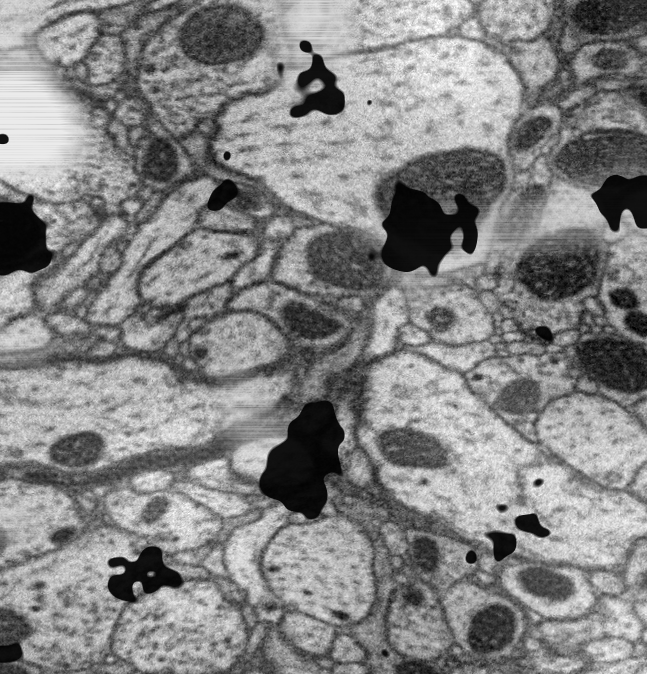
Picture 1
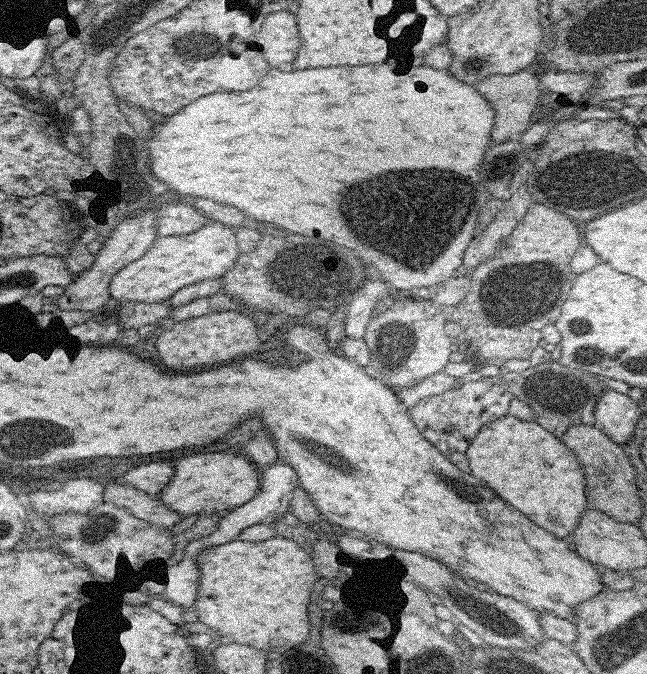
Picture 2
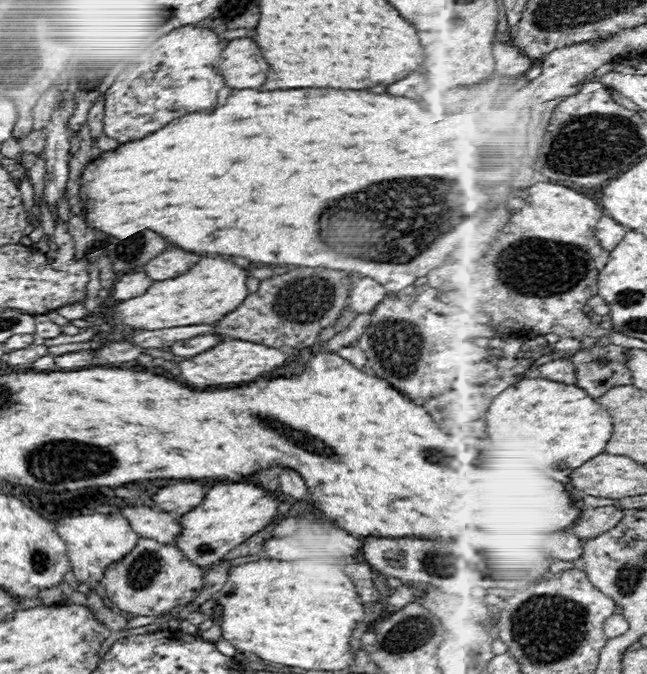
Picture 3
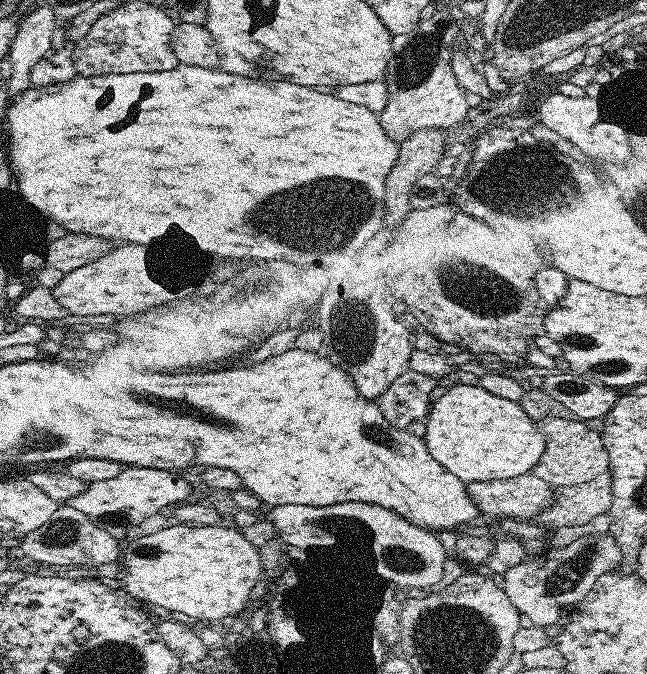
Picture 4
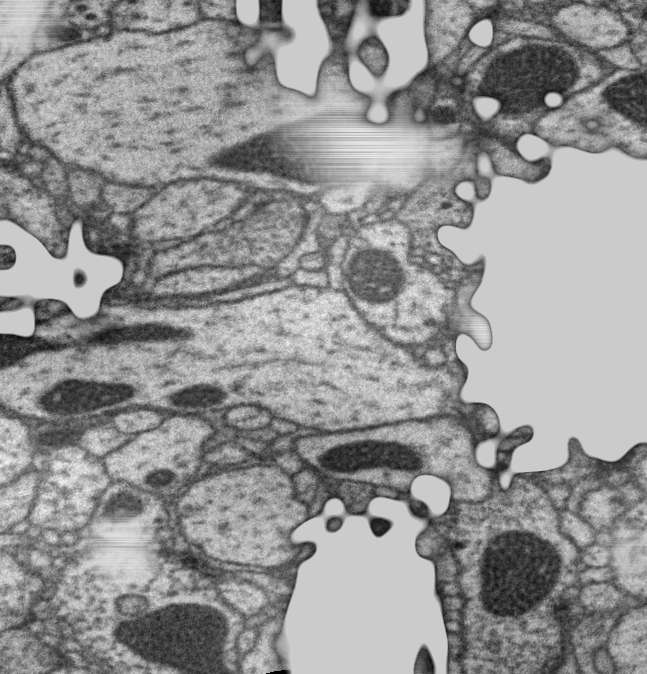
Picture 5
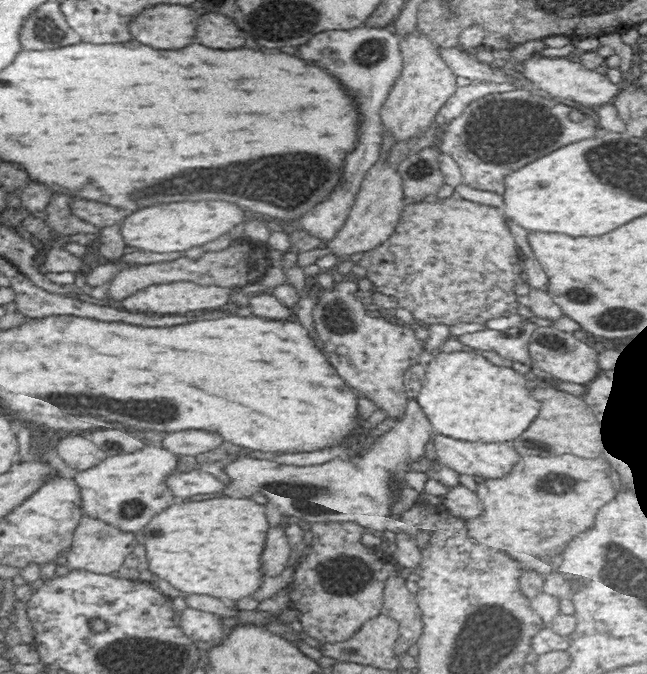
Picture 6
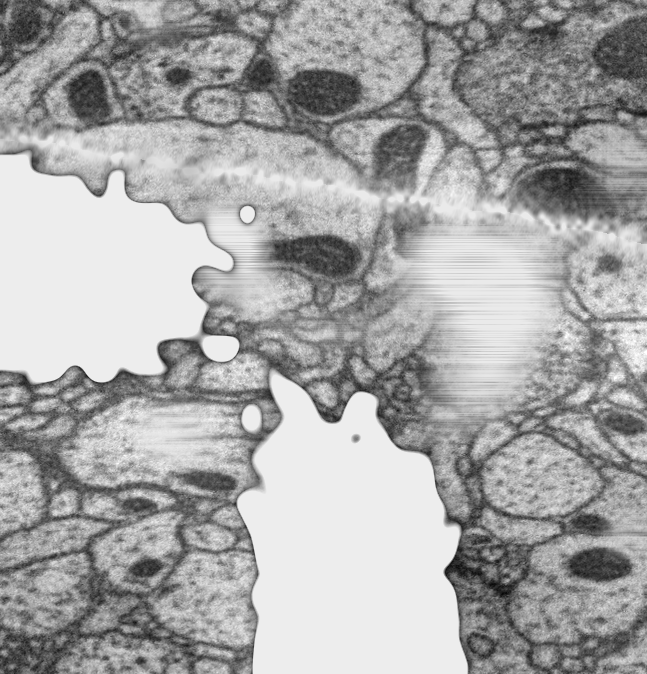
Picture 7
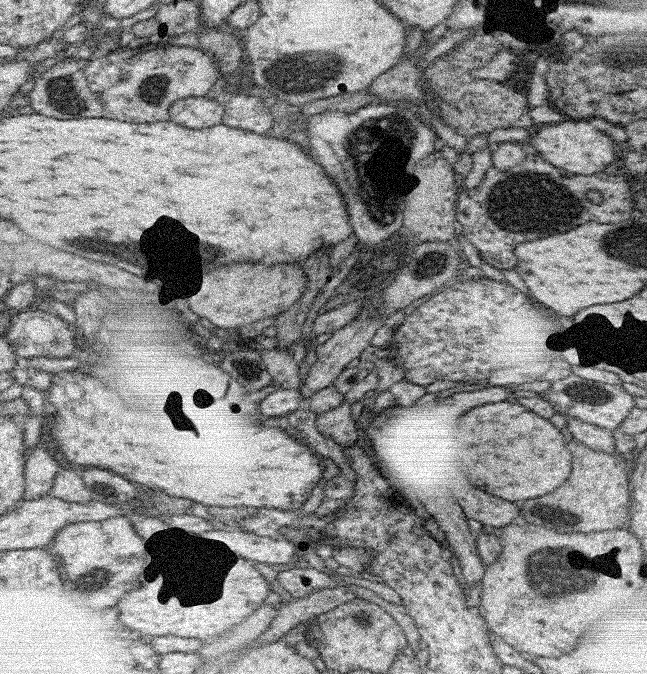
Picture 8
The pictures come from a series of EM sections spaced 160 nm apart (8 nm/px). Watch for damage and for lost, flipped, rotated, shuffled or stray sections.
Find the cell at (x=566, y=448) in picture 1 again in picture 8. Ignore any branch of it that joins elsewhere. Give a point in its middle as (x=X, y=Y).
(x=499, y=445)

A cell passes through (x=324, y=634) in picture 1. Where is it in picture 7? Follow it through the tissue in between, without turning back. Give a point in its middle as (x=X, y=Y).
(x=214, y=673)

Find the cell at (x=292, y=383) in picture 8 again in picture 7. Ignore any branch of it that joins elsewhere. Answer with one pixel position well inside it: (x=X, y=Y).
(x=306, y=355)

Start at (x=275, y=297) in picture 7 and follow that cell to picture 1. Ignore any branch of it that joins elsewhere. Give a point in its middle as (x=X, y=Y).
(x=205, y=258)

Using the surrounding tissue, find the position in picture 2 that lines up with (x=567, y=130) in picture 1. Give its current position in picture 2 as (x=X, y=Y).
(x=550, y=155)

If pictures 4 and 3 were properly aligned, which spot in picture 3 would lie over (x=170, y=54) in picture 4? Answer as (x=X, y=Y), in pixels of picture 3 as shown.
(x=216, y=83)

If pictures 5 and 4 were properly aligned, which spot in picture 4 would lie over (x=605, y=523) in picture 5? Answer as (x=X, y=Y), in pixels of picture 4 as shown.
(x=543, y=603)

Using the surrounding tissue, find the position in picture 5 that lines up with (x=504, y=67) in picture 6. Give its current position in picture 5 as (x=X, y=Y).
(x=511, y=12)

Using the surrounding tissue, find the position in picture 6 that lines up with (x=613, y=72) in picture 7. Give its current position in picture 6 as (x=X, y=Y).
(x=563, y=4)

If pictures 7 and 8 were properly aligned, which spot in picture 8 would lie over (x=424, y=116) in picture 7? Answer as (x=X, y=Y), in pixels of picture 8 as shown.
(x=410, y=102)

